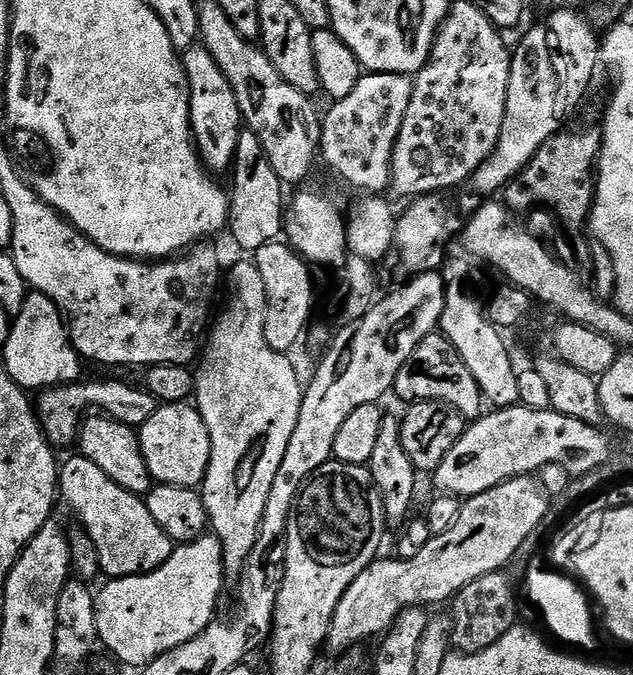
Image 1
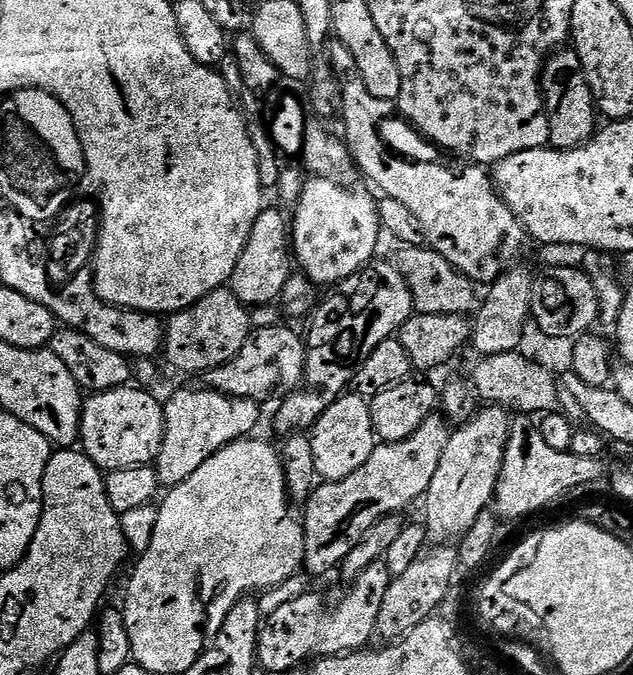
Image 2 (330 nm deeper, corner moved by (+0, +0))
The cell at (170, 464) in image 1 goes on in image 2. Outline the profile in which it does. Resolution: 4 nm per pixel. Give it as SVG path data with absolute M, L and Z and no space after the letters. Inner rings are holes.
M125 386L89 395L84 402L80 419L82 451L98 467L108 472L123 468L142 468L151 465L162 450L164 437L164 406L143 387Z

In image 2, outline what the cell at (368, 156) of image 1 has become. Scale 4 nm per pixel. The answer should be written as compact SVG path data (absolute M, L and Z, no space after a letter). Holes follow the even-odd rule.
M321 176L304 180L304 188L294 206L296 213L290 216L291 255L297 265L300 263L299 271L313 285L341 284L373 263L380 232L382 236L378 200L371 191L352 191L356 190Z

